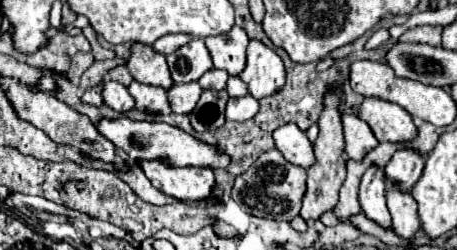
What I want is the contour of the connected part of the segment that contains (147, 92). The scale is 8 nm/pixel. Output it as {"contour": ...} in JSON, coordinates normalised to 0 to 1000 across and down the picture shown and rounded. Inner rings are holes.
{"contour":[[[291,324],[282,340],[282,372],[295,396],[295,428],[304,444],[317,444],[317,452],[357,452],[357,460],[374,452],[361,356]]]}

